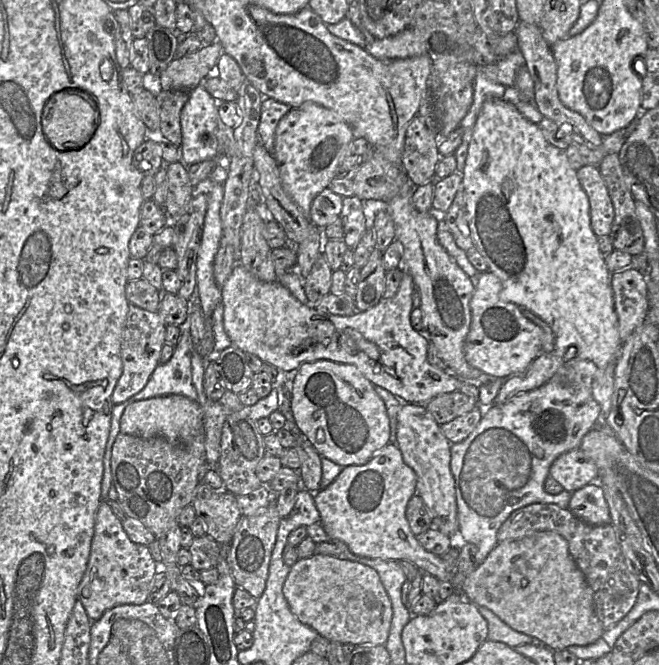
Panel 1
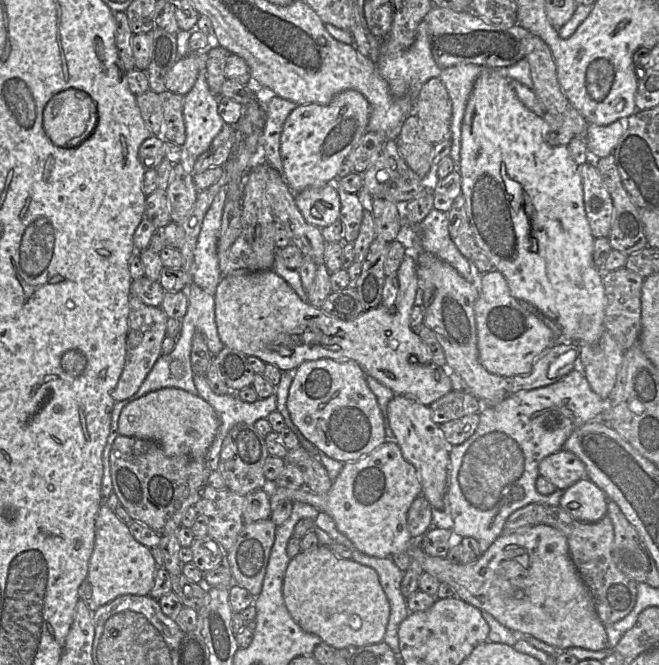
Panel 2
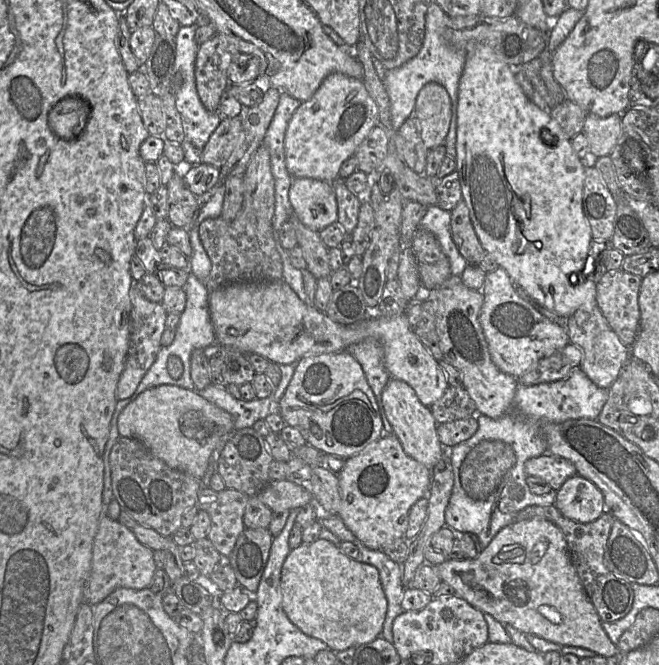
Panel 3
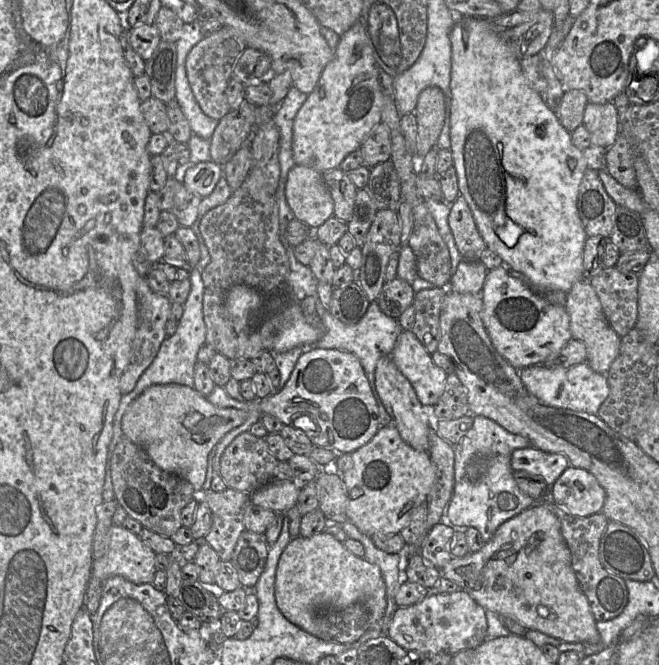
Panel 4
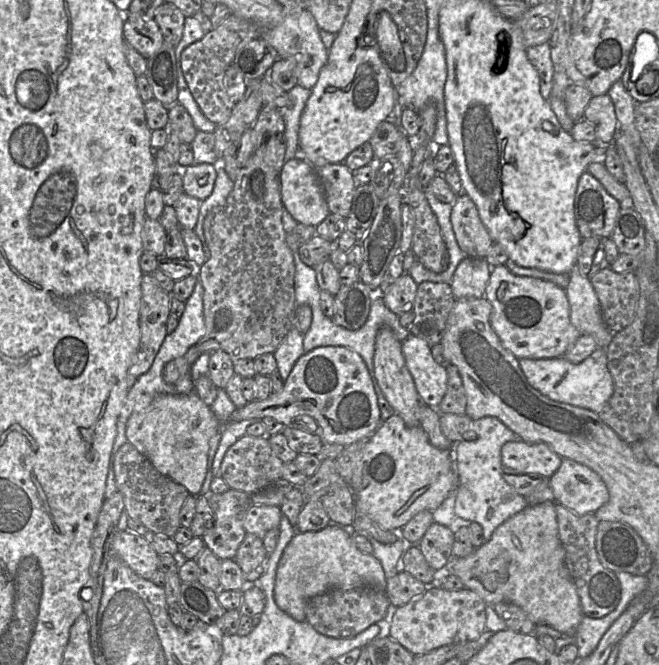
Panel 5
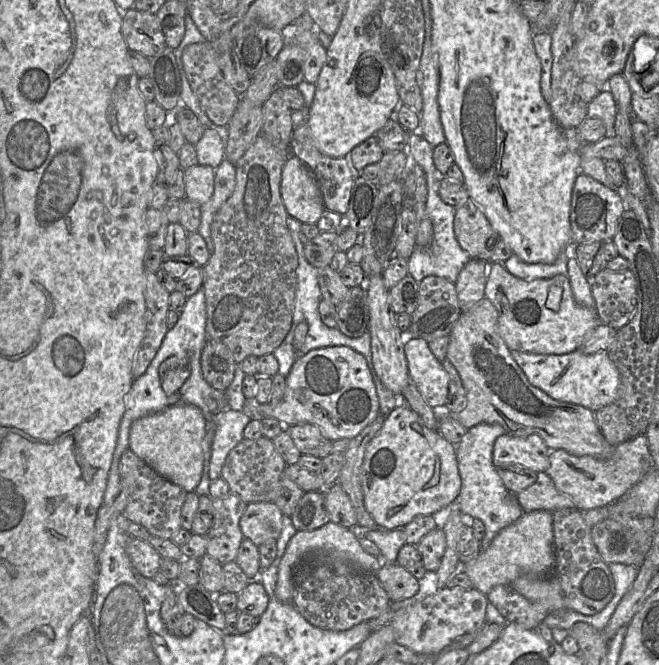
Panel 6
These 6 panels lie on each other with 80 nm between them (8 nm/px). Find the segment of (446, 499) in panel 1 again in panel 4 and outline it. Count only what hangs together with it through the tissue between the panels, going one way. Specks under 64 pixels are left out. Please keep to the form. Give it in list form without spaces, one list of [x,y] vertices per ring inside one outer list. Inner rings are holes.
[[[391,356],[379,359],[375,369],[375,385],[384,408],[391,416],[402,440],[415,450],[428,451],[429,434],[431,429],[435,430],[435,421],[430,411],[421,404],[413,386],[396,367]]]

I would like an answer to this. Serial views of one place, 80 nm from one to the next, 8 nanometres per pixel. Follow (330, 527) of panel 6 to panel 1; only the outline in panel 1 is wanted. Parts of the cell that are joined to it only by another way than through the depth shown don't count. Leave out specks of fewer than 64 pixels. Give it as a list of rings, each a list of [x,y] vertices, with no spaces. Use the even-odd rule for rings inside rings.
[[[313,554],[290,568],[283,594],[291,612],[330,642],[385,645],[392,622],[392,604],[373,568],[347,559]]]

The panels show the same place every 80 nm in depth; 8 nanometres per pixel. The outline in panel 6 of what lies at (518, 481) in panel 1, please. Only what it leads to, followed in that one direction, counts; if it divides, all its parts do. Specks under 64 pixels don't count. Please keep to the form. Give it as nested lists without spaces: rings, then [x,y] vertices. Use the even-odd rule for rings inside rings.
[[[578,349],[563,355],[511,351],[511,355],[529,382],[555,400],[581,405],[596,412],[617,398],[619,372],[605,350],[585,354]],[[480,423],[469,428],[461,442],[456,445],[461,477],[461,490],[456,501],[464,515],[478,518],[484,524],[485,535],[480,541],[481,551],[488,548],[500,530],[515,522],[524,512],[517,496],[506,488],[493,463],[495,440],[506,433],[507,430],[498,423]]]

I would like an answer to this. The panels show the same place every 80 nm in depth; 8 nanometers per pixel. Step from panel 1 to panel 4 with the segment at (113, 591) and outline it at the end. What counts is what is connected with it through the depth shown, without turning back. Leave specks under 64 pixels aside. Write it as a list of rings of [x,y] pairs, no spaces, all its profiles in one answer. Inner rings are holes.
[[[113,524],[109,530],[108,550],[100,559],[93,560],[91,575],[102,582],[112,576],[122,576],[135,584],[151,584],[156,573],[155,556],[153,550],[145,545],[135,533],[124,526]]]

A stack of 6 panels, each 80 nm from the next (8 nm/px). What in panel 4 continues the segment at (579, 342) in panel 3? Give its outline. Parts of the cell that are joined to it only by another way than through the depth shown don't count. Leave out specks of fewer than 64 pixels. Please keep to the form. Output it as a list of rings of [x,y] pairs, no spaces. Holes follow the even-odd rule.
[[[589,279],[573,284],[566,295],[566,310],[570,318],[570,330],[574,339],[582,341],[587,350],[587,364],[597,373],[606,375],[619,353],[620,340],[611,328],[602,310],[600,300]]]

